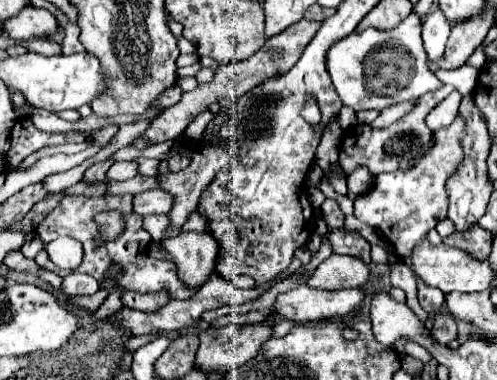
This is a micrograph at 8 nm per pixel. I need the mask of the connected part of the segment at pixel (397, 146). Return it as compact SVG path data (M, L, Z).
M443 86L437 92L429 92L425 96L419 98L417 106L403 116L401 120L393 122L387 128L371 128L367 124L361 126L361 132L355 136L347 136L343 138L341 150L339 150L339 162L345 168L345 172L353 172L353 168L357 166L367 166L375 176L381 172L395 172L395 170L407 170L411 166L415 166L415 162L429 152L431 144L433 144L433 130L425 124L425 116L441 102L445 100L455 88L453 86Z

